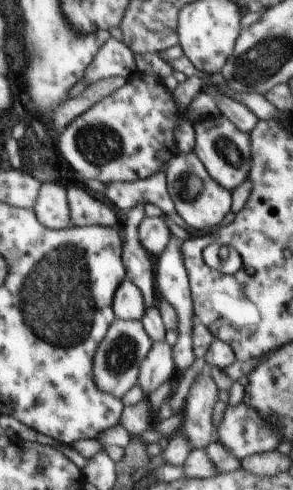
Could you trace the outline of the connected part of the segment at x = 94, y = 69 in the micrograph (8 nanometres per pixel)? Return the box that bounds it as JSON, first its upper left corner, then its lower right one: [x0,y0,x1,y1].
[83,36,137,87]

